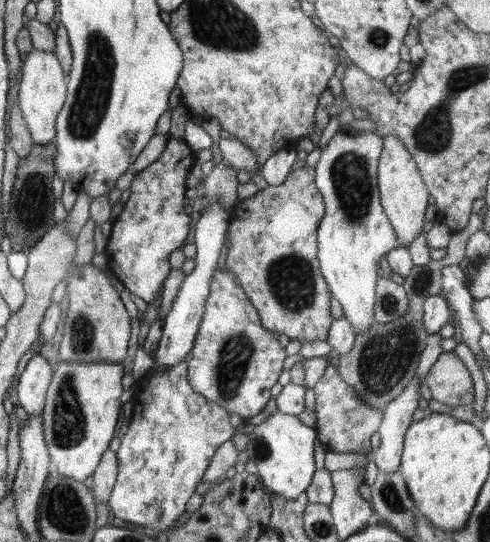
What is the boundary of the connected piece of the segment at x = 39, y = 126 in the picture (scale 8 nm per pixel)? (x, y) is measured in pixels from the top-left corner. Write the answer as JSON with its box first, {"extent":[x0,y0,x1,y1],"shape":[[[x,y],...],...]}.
{"extent":[17,49,68,144],"shape":[[[32,49],[26,54],[21,76],[17,80],[18,104],[32,140],[36,144],[48,144],[56,135],[56,120],[67,98],[68,76],[63,72],[58,58],[52,52]]]}

